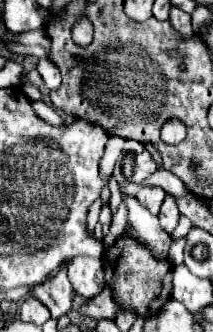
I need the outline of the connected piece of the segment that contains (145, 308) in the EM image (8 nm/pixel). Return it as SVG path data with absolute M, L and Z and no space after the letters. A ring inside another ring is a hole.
M121 236L105 254L103 254L103 268L107 276L107 284L113 290L115 302L123 310L137 312L139 316L153 316L161 304L169 300L171 294L171 272L173 266L167 260L153 258L143 244L133 240L131 236Z

